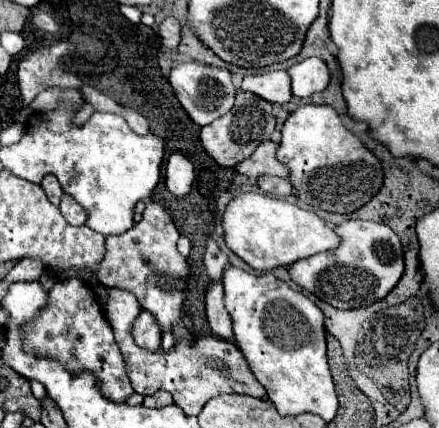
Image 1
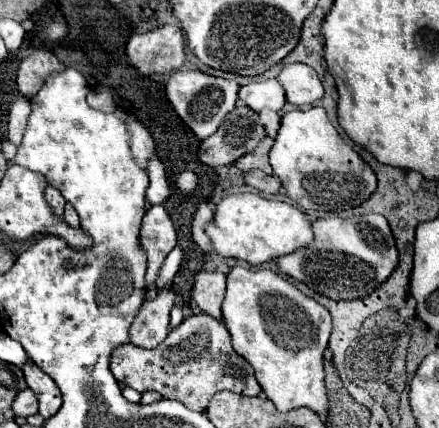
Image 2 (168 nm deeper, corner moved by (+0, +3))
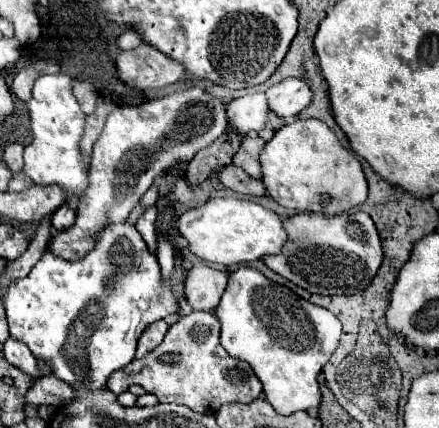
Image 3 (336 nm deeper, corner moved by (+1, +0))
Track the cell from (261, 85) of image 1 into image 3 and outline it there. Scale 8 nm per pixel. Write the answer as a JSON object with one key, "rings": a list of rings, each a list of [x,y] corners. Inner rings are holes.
{"rings":[[[249,93],[233,99],[227,105],[227,119],[235,131],[241,135],[257,133],[265,127],[271,109],[267,105],[265,93]]]}

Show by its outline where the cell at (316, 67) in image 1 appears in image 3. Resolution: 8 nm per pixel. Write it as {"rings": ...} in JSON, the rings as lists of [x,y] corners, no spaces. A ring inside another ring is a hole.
{"rings":[[[287,77],[267,89],[267,101],[279,117],[297,117],[313,101],[313,91],[303,79]]]}

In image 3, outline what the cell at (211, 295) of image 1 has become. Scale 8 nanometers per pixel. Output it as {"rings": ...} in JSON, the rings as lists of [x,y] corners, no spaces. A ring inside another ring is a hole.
{"rings":[[[205,265],[191,267],[185,279],[185,297],[191,307],[199,311],[215,311],[227,287],[227,277],[227,271],[217,271]]]}

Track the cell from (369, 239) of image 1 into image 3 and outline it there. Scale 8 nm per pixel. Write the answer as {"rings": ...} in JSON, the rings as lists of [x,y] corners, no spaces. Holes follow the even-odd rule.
{"rings":[[[363,211],[335,217],[299,213],[291,219],[285,219],[283,225],[289,233],[285,251],[281,251],[279,255],[263,257],[263,261],[271,271],[307,289],[309,293],[353,295],[357,291],[363,291],[371,285],[383,263],[381,237],[373,219]]]}

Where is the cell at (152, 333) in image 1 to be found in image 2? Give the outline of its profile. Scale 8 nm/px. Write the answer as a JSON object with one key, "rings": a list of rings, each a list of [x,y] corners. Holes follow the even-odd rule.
{"rings":[[[174,286],[164,288],[154,300],[148,300],[142,310],[138,312],[138,316],[132,322],[130,328],[130,342],[140,346],[140,348],[156,348],[170,332],[170,310],[174,306]]]}

